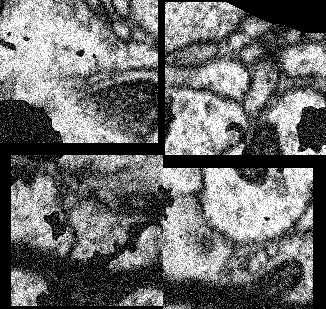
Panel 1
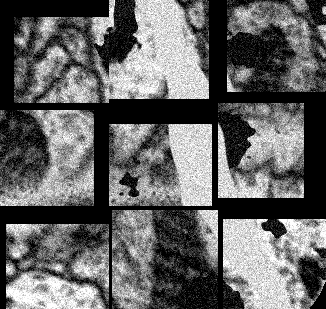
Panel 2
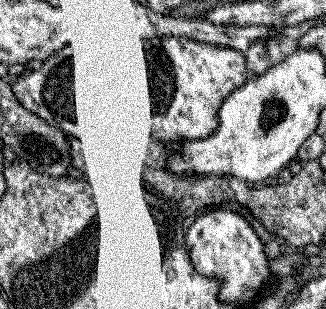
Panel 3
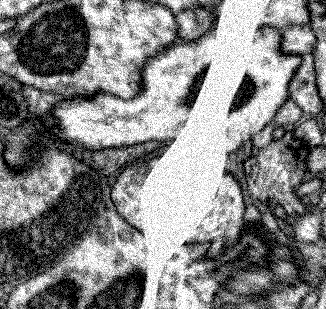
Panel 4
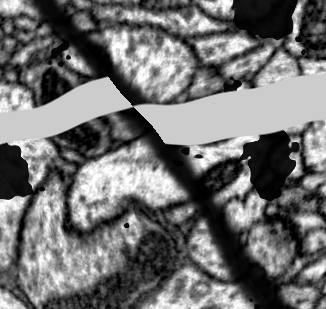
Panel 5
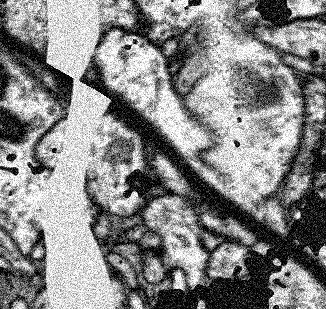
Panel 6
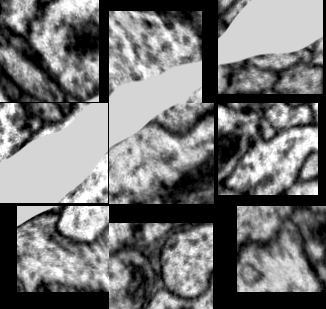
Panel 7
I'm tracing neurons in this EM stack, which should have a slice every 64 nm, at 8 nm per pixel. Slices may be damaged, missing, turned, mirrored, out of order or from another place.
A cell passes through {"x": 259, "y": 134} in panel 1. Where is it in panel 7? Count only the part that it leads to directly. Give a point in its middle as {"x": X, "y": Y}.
{"x": 148, "y": 173}

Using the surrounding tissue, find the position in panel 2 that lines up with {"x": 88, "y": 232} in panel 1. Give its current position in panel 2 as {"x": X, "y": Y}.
{"x": 100, "y": 269}

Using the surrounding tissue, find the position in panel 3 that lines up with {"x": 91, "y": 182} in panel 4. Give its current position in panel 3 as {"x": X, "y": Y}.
{"x": 164, "y": 221}

